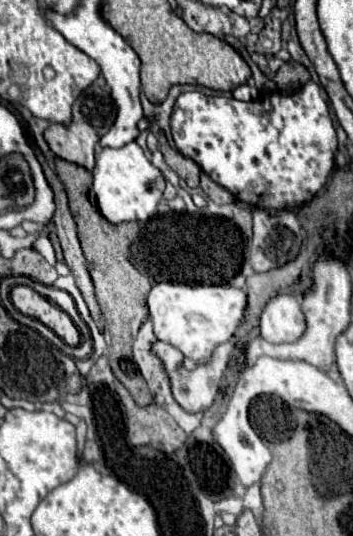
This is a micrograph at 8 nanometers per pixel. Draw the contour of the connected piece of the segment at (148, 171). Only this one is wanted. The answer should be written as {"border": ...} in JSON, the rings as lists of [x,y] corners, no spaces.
{"border":[[[129,142],[123,148],[103,148],[93,168],[93,192],[97,196],[99,212],[111,224],[145,222],[155,214],[147,214],[149,208],[157,208],[165,190],[165,176],[151,164],[137,142]]]}

